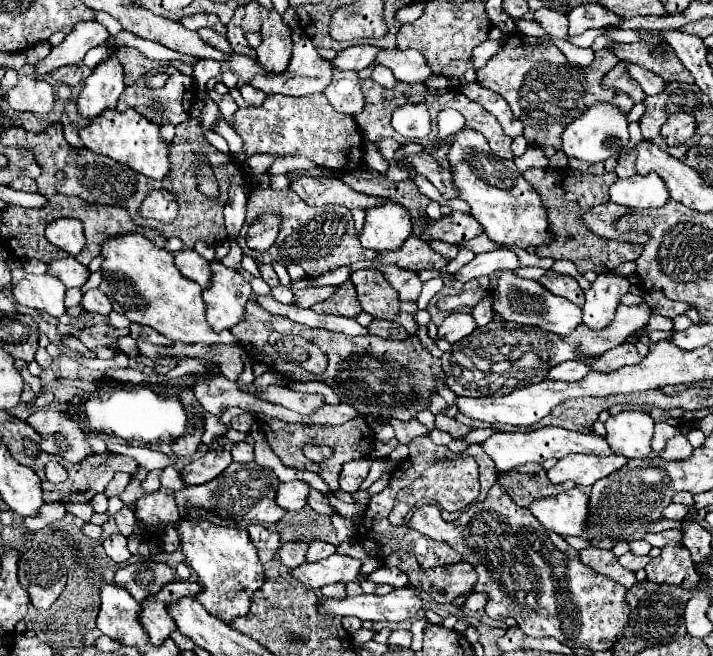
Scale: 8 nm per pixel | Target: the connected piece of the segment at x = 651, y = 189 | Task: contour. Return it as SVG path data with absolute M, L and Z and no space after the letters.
M657 173L633 175L629 179L619 179L609 189L611 201L631 209L657 209L663 207L671 195L665 187L665 181Z

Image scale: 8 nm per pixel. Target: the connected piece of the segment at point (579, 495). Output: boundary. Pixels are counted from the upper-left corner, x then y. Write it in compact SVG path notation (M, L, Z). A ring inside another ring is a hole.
M579 487L559 493L557 497L537 499L529 505L529 511L557 535L583 535L589 515L589 495Z

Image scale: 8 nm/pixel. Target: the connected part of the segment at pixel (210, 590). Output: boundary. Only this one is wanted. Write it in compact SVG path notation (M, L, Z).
M181 519L179 533L181 533L181 549L187 557L187 565L199 575L201 585L205 587L205 591L197 595L201 605L213 617L219 617L225 623L233 621L239 615L247 615L253 593L265 581L263 563L259 561L257 549L249 541L247 531L217 527L207 521Z

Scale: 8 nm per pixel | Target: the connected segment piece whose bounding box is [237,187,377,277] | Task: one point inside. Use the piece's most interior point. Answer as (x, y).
(320, 239)

